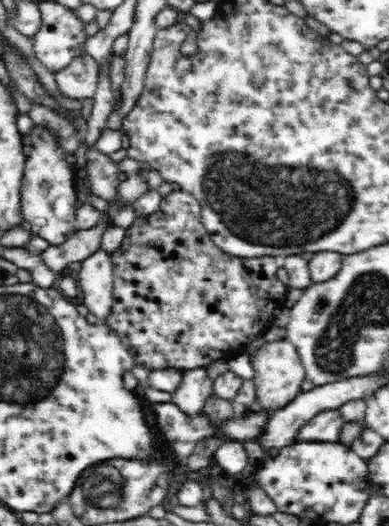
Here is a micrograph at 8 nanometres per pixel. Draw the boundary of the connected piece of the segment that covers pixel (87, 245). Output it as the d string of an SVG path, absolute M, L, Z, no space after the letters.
M99 221L91 229L78 229L68 240L59 245L50 245L41 252L43 262L55 274L62 275L74 262L82 262L100 249L106 225Z

